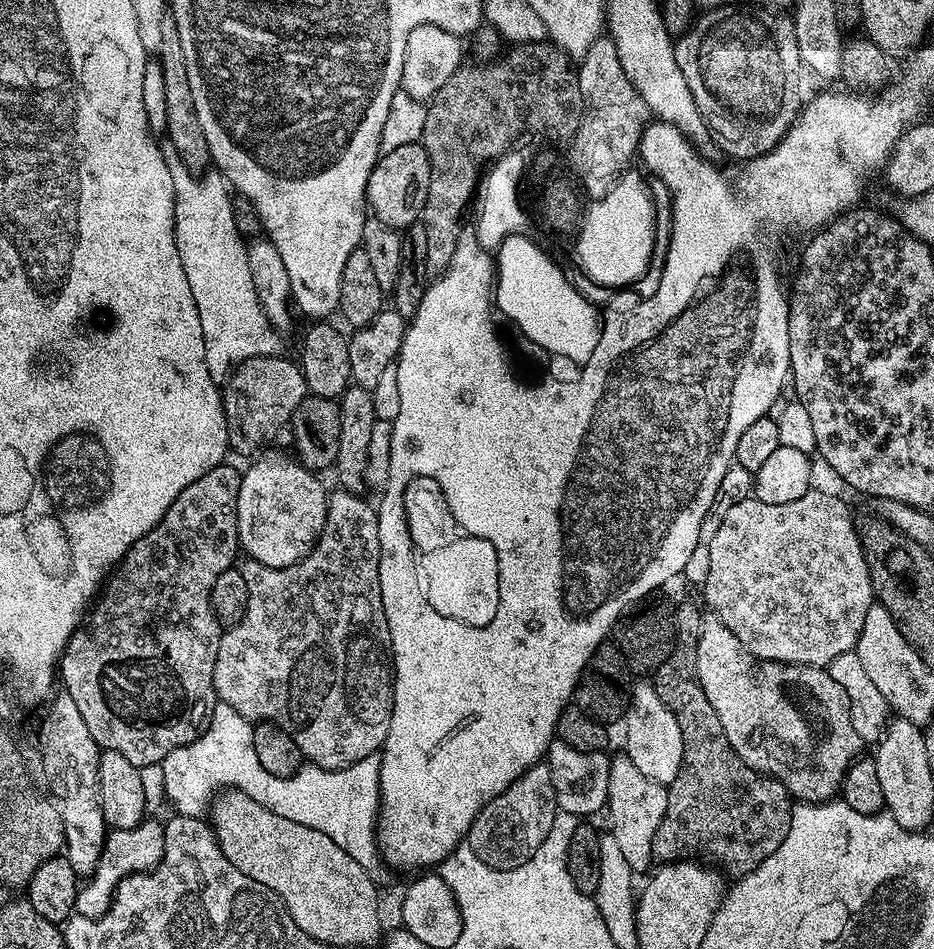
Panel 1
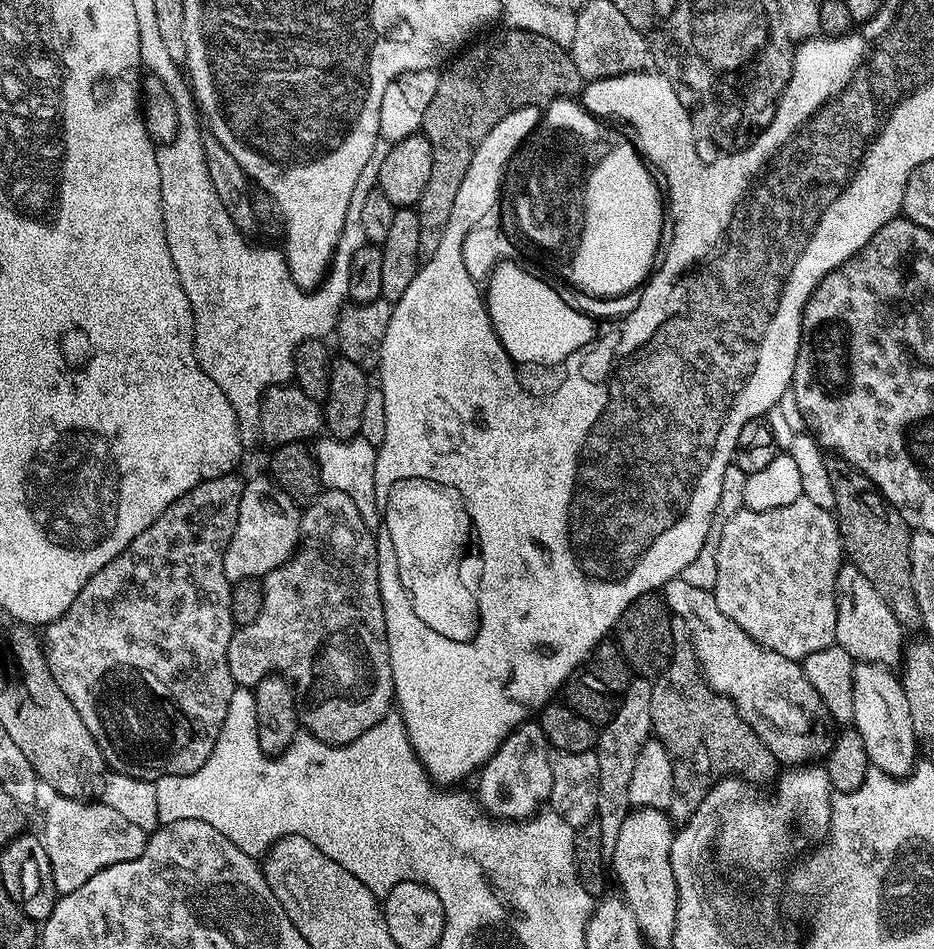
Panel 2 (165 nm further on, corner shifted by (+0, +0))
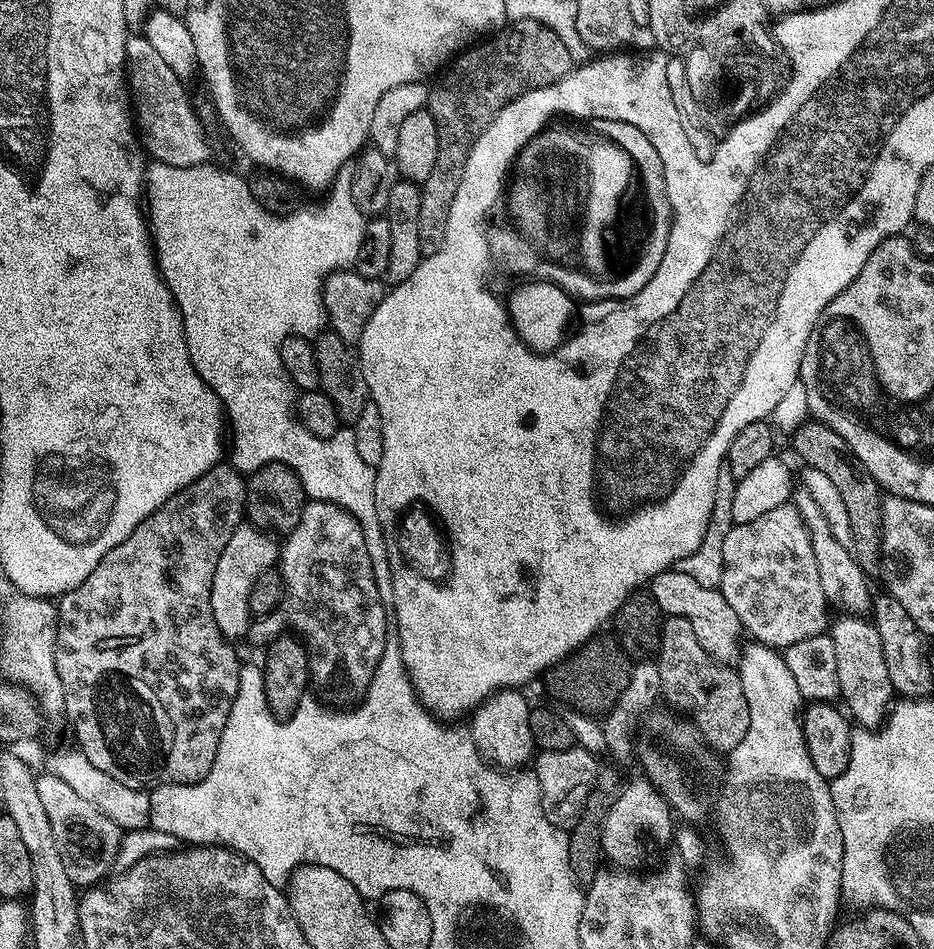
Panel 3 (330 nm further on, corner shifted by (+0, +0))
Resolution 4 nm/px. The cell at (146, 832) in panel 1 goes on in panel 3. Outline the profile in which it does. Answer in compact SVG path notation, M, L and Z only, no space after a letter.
M47 774L37 775L36 790L38 799L46 810L46 818L50 820L50 830L54 832L54 843L58 845L62 866L66 869L66 874L70 874L72 883L77 886L92 886L103 881L109 875L108 867L120 848L121 829L81 795L74 794L61 778Z

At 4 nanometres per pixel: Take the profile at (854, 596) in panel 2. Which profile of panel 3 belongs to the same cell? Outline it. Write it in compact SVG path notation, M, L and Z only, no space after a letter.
M802 487L794 492L794 503L800 515L804 528L810 538L810 546L814 548L814 562L818 562L818 579L822 582L822 594L828 599L833 609L844 614L864 614L871 609L874 592L868 589L865 569L860 567L849 548L842 546L838 538L834 538L830 530L830 522L826 522L826 514L818 510L818 502L810 498L810 494Z

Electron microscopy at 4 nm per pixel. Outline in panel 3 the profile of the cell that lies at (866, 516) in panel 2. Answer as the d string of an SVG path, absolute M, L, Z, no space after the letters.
M809 419L809 424L804 424L792 436L792 448L805 461L807 467L819 470L821 474L830 477L830 483L836 487L838 494L842 494L842 502L846 506L848 517L850 518L850 534L852 535L851 553L855 556L860 567L865 570L875 569L880 555L880 501L882 499L882 489L877 484L876 479L870 476L861 464L856 463L856 457L846 446L846 442L830 426L820 423L819 420Z

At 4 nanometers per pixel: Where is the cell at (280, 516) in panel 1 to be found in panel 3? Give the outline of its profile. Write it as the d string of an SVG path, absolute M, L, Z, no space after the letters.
M252 526L237 528L234 534L230 534L230 542L226 542L226 550L222 550L222 558L218 558L218 570L214 570L210 594L212 617L218 630L229 642L242 639L248 627L254 623L250 610L250 590L254 590L254 578L268 568L276 568L278 564L278 544L264 536L263 531Z

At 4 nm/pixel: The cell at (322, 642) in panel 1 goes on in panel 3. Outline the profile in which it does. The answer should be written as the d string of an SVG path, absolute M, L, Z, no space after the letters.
M308 500L300 512L298 526L287 533L285 540L288 541L278 552L278 571L284 580L282 613L292 627L289 629L308 647L311 683L336 696L363 697L390 638L390 612L385 597L384 600L380 597L382 588L374 578L360 524L350 513L332 502Z

